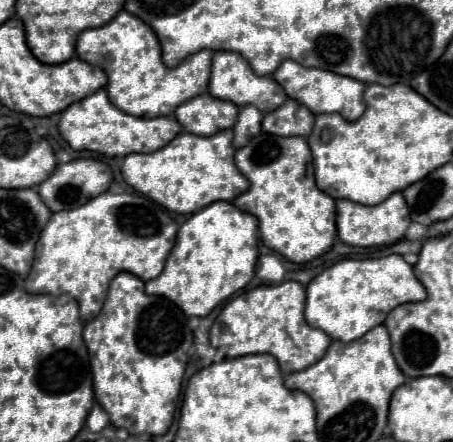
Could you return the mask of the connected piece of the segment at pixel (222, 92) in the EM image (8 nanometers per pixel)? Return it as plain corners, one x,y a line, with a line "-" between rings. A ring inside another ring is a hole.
215,52
213,66
211,66
209,92
211,92
211,96
221,98
221,100
229,100
229,102
233,102
237,106
251,104
251,106
259,108
261,112
271,112
271,110
279,108
287,100
285,90
271,76
257,76
251,70
249,62
237,52

